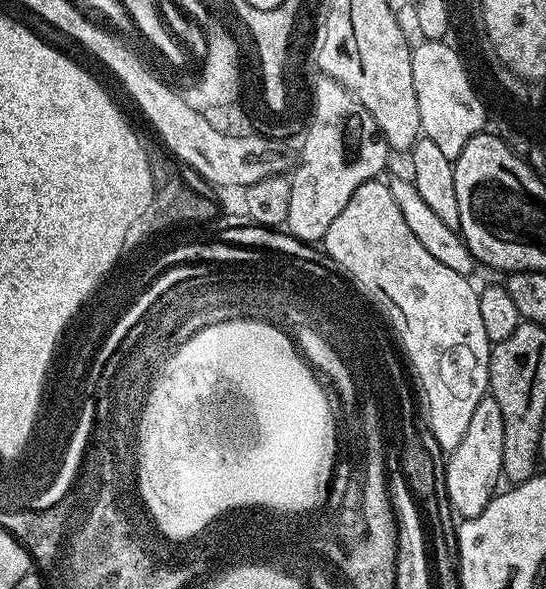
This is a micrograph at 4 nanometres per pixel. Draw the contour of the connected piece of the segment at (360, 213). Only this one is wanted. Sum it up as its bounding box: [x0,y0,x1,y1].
[323,179,491,453]

